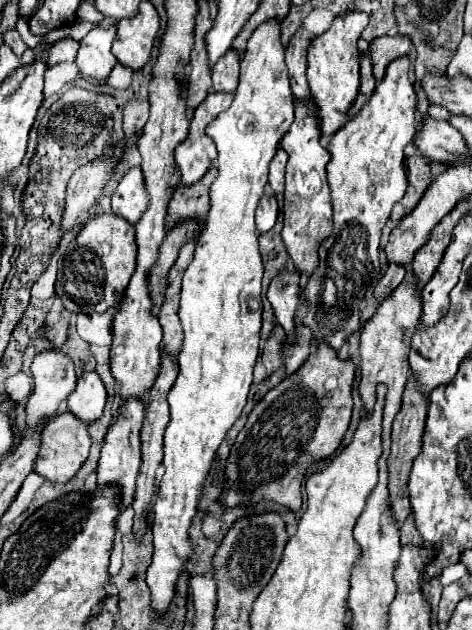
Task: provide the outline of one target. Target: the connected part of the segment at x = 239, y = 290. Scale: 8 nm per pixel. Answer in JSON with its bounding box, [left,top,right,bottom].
[146,19,294,613]

